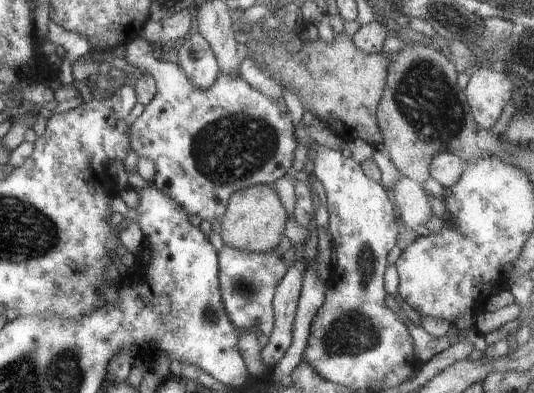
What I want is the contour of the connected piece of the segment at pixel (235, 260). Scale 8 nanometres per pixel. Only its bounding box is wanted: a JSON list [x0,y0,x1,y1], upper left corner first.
[217,245,288,336]

